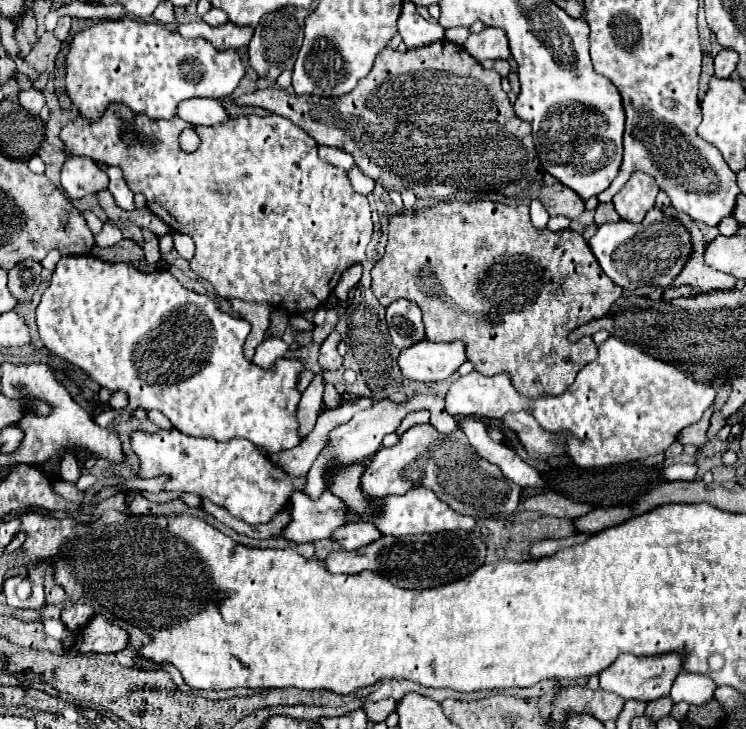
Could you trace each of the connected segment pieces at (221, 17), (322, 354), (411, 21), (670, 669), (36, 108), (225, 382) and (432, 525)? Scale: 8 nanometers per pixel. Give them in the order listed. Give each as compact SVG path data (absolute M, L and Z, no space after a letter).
M211 9L209 13L203 15L203 21L209 25L223 25L223 23L227 23L227 15L221 9Z
M333 331L321 345L319 349L319 363L325 367L325 369L339 369L343 365L343 357L337 353L337 343L341 341L339 333Z
M403 3L401 15L397 19L397 29L407 49L417 49L441 41L445 33L445 29L439 23L423 19L413 3Z
M663 653L663 655L653 655L653 657L635 657L635 655L619 655L619 659L607 667L599 675L601 679L601 689L603 691L613 691L621 695L625 701L627 699L637 699L637 701L653 701L659 697L669 695L671 685L675 677L683 671L683 655L675 653Z
M29 87L27 91L21 91L19 95L19 103L23 109L31 111L33 115L39 115L39 111L43 109L45 105L45 93L41 89L35 89L35 87Z
M79 255L79 257L61 257L55 271L53 271L53 279L49 283L49 287L45 289L41 303L37 307L37 327L39 327L39 335L45 343L45 349L49 349L53 355L81 367L83 371L87 371L87 375L97 381L99 385L107 387L109 391L117 391L123 389L129 393L129 407L125 409L127 413L123 413L125 417L131 417L133 411L137 407L145 407L145 409L159 409L167 415L167 419L183 433L187 435L195 435L195 437L211 437L217 441L229 441L235 437L241 439L249 439L259 447L265 447L267 453L279 453L285 449L291 449L295 445L301 443L303 437L299 437L299 419L297 419L297 405L301 399L301 391L297 389L299 383L299 375L305 369L305 363L293 357L281 357L277 359L275 367L271 369L261 369L259 365L255 365L253 361L245 359L243 355L243 343L251 331L251 325L243 319L243 317L233 317L225 311L221 311L213 299L209 295L199 295L195 291L185 289L171 273L167 271L153 271L153 273L143 273L139 269L135 269L131 263L105 263L99 257L93 255Z
M417 487L411 489L405 495L389 495L385 499L381 499L379 503L379 511L369 511L365 517L365 521L373 521L375 527L379 527L379 531L383 535L393 535L393 537L401 537L401 535L421 535L421 533L439 533L439 531L473 531L475 527L475 519L473 517L463 517L457 511L453 511L447 503L443 503L439 497L435 497L431 491L427 491L425 487Z

